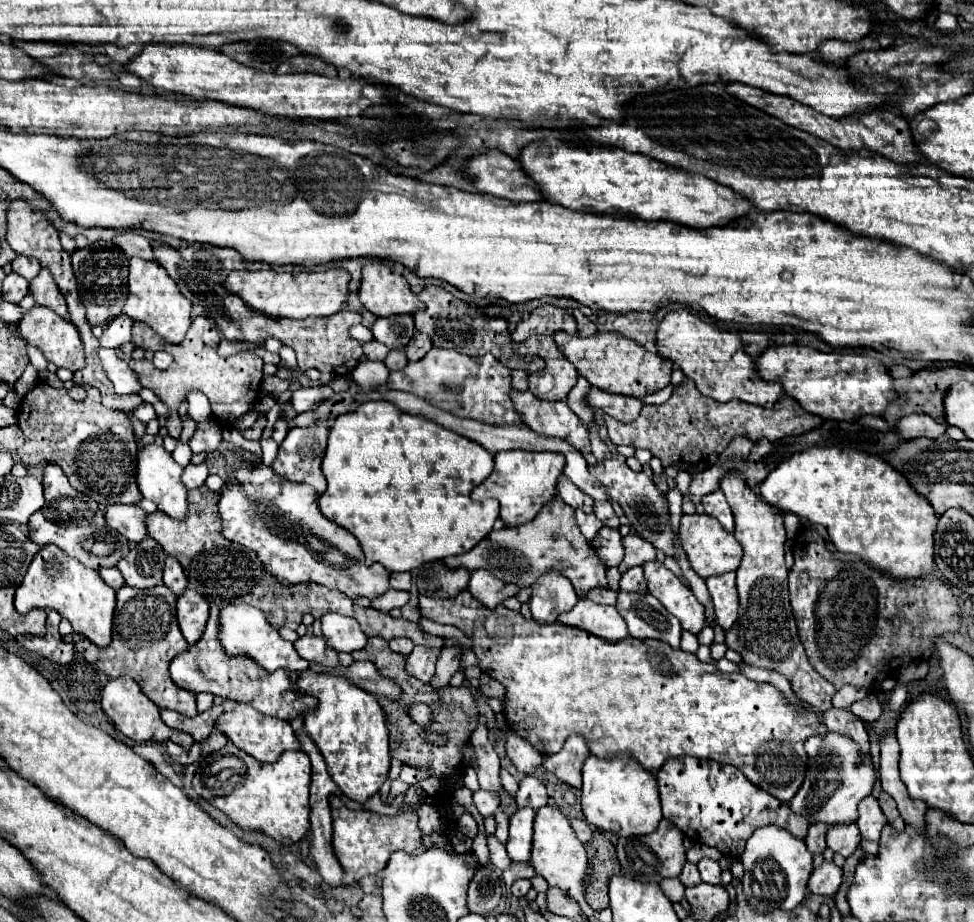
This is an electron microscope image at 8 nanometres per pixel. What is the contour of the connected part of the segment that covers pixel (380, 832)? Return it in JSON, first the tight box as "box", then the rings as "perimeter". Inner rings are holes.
{"box":[331,797,421,881],"perimeter":[[[331,797],[331,815],[333,815],[333,851],[341,867],[353,873],[355,881],[379,873],[393,851],[411,853],[421,847],[421,831],[417,827],[417,817],[413,813],[403,813],[395,817],[371,813],[371,811],[351,811],[339,797]]]}

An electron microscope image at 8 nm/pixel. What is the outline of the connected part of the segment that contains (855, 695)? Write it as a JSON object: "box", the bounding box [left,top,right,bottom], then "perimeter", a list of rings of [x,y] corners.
{"box":[833,685,867,709],"perimeter":[[[845,685],[845,687],[841,687],[841,689],[835,693],[835,697],[833,697],[833,707],[847,709],[847,707],[851,707],[853,701],[857,701],[857,699],[861,699],[861,697],[865,697],[865,695],[867,695],[867,691],[861,691],[861,689],[855,689],[855,687],[851,687],[851,685]]]}

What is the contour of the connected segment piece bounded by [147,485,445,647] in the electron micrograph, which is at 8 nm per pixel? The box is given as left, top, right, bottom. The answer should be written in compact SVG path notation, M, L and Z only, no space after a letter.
M205 485L203 487L197 487L193 491L189 491L189 517L185 521L177 521L177 519L169 519L165 513L157 511L157 513L151 513L147 515L147 531L149 531L149 537L153 537L167 555L173 555L185 575L187 575L187 581L189 581L189 587L197 593L201 593L209 603L217 605L217 607L227 607L227 605L253 605L257 609L261 609L267 617L269 617L269 623L279 629L279 627L289 627L289 629L297 629L301 625L301 619L305 613L311 613L313 617L321 617L325 613L339 613L339 615L345 615L345 617L353 617L359 621L361 629L367 633L367 637L373 637L373 635L379 635L383 639L393 639L393 637L409 637L415 645L425 645L425 647L443 647L443 637L433 637L429 633L425 633L419 623L415 621L409 621L409 619L403 619L403 617L391 617L389 613L381 613L373 607L359 607L355 605L353 599L349 599L345 593L339 593L335 589L327 589L323 585L317 585L317 583L297 583L297 585L283 585L277 577L273 577L271 573L267 573L267 569L261 565L261 561L257 559L255 553L251 553L251 549L245 549L243 545L237 545L229 539L223 537L221 533L221 515L219 515L219 509L217 509L217 503L221 499L221 493L215 493L215 491L209 491Z

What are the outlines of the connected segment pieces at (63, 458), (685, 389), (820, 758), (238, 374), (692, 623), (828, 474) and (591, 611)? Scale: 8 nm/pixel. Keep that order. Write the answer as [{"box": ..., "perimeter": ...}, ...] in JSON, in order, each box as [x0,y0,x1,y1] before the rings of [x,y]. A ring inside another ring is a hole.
[{"box":[17,383,143,507],"perimeter":[[[47,383],[35,385],[35,389],[23,397],[17,411],[17,425],[25,435],[17,457],[23,465],[59,465],[79,493],[85,493],[103,507],[115,503],[135,505],[143,495],[137,487],[139,445],[129,429],[129,419],[121,411],[107,409],[95,387],[85,385],[85,391],[85,401],[73,401],[65,387],[55,389]]]},{"box":[593,379,821,467],"perimeter":[[[683,379],[681,385],[675,387],[671,399],[663,405],[645,405],[641,415],[633,423],[623,423],[613,419],[611,415],[603,413],[603,409],[593,409],[595,417],[601,417],[609,439],[615,445],[631,445],[635,449],[649,449],[653,457],[659,457],[663,467],[675,465],[675,463],[689,463],[697,465],[711,453],[723,453],[723,449],[731,443],[733,437],[747,437],[751,441],[757,441],[761,437],[767,437],[769,441],[777,441],[787,435],[805,433],[817,425],[821,425],[821,419],[817,415],[809,415],[801,405],[785,395],[781,401],[777,401],[775,409],[763,409],[751,403],[743,403],[739,399],[731,399],[727,403],[719,403],[715,399],[709,399],[701,395],[691,379]]]},{"box":[789,733,875,827],"perimeter":[[[829,733],[827,737],[811,737],[811,741],[805,743],[805,749],[809,753],[809,769],[801,789],[797,791],[797,797],[793,797],[793,801],[789,803],[791,811],[797,815],[803,815],[811,825],[825,823],[829,827],[835,827],[835,825],[849,825],[857,821],[857,803],[861,801],[861,797],[867,797],[871,793],[875,783],[875,771],[873,771],[871,759],[861,759],[857,755],[855,743],[849,737],[843,737],[837,733]]]},{"box":[129,319,263,439],"perimeter":[[[195,319],[185,335],[185,339],[177,345],[183,345],[183,361],[175,361],[173,367],[167,371],[159,371],[153,367],[151,361],[139,359],[139,361],[129,361],[129,367],[137,373],[137,381],[143,387],[149,387],[167,407],[169,407],[169,417],[165,419],[165,427],[169,429],[169,435],[179,439],[181,435],[181,419],[179,419],[179,405],[187,399],[191,391],[201,391],[207,395],[211,403],[211,411],[215,419],[223,427],[235,425],[235,421],[245,415],[253,405],[261,389],[261,379],[263,379],[263,361],[253,355],[253,353],[237,353],[231,357],[219,357],[217,355],[217,345],[221,341],[221,331],[207,319]]]},{"box":[643,561,705,635],"perimeter":[[[659,561],[645,563],[643,571],[649,593],[681,621],[683,629],[697,635],[705,627],[705,607],[697,601],[693,591]]]},{"box":[759,447,937,581],"perimeter":[[[813,447],[795,453],[759,485],[761,497],[779,511],[825,525],[841,553],[861,557],[897,581],[933,573],[933,533],[937,515],[913,487],[883,459],[855,449]]]},{"box":[559,599,629,641],"perimeter":[[[579,599],[573,609],[559,615],[559,623],[585,629],[597,637],[605,637],[607,641],[625,639],[629,635],[627,623],[615,607],[599,605],[591,599]]]}]

